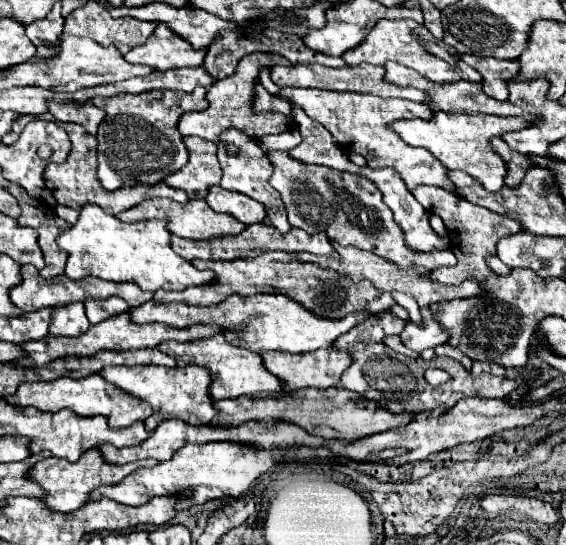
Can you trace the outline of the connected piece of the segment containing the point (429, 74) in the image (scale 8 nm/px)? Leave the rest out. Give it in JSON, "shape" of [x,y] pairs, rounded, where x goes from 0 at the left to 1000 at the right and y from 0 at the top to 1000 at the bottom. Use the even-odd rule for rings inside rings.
{"shape":[[[673,35],[673,39],[652,57],[652,64],[648,64],[648,72],[638,79],[638,86],[627,86],[627,90],[606,97],[602,105],[606,105],[606,112],[610,112],[613,119],[620,119],[620,123],[624,123],[624,119],[634,119],[634,116],[677,119],[680,112],[698,112],[698,116],[705,116],[705,119],[716,119],[716,123],[723,123],[723,127],[740,130],[747,141],[754,141],[754,145],[765,149],[765,152],[793,152],[793,149],[811,149],[811,145],[825,145],[825,149],[832,149],[832,152],[850,152],[850,138],[846,138],[836,123],[829,123],[825,116],[811,112],[807,127],[797,127],[786,112],[779,112],[779,108],[765,105],[761,97],[754,97],[754,94],[740,83],[740,75],[737,75],[733,68],[726,68],[726,57],[733,57],[737,64],[744,64],[751,75],[769,75],[765,64],[761,64],[747,46],[740,46],[740,42],[726,39],[726,35],[705,35],[705,39]]]}

